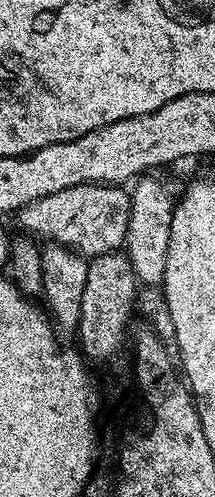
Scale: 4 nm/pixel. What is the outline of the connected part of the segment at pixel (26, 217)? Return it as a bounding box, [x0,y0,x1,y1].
[19,183,130,258]

